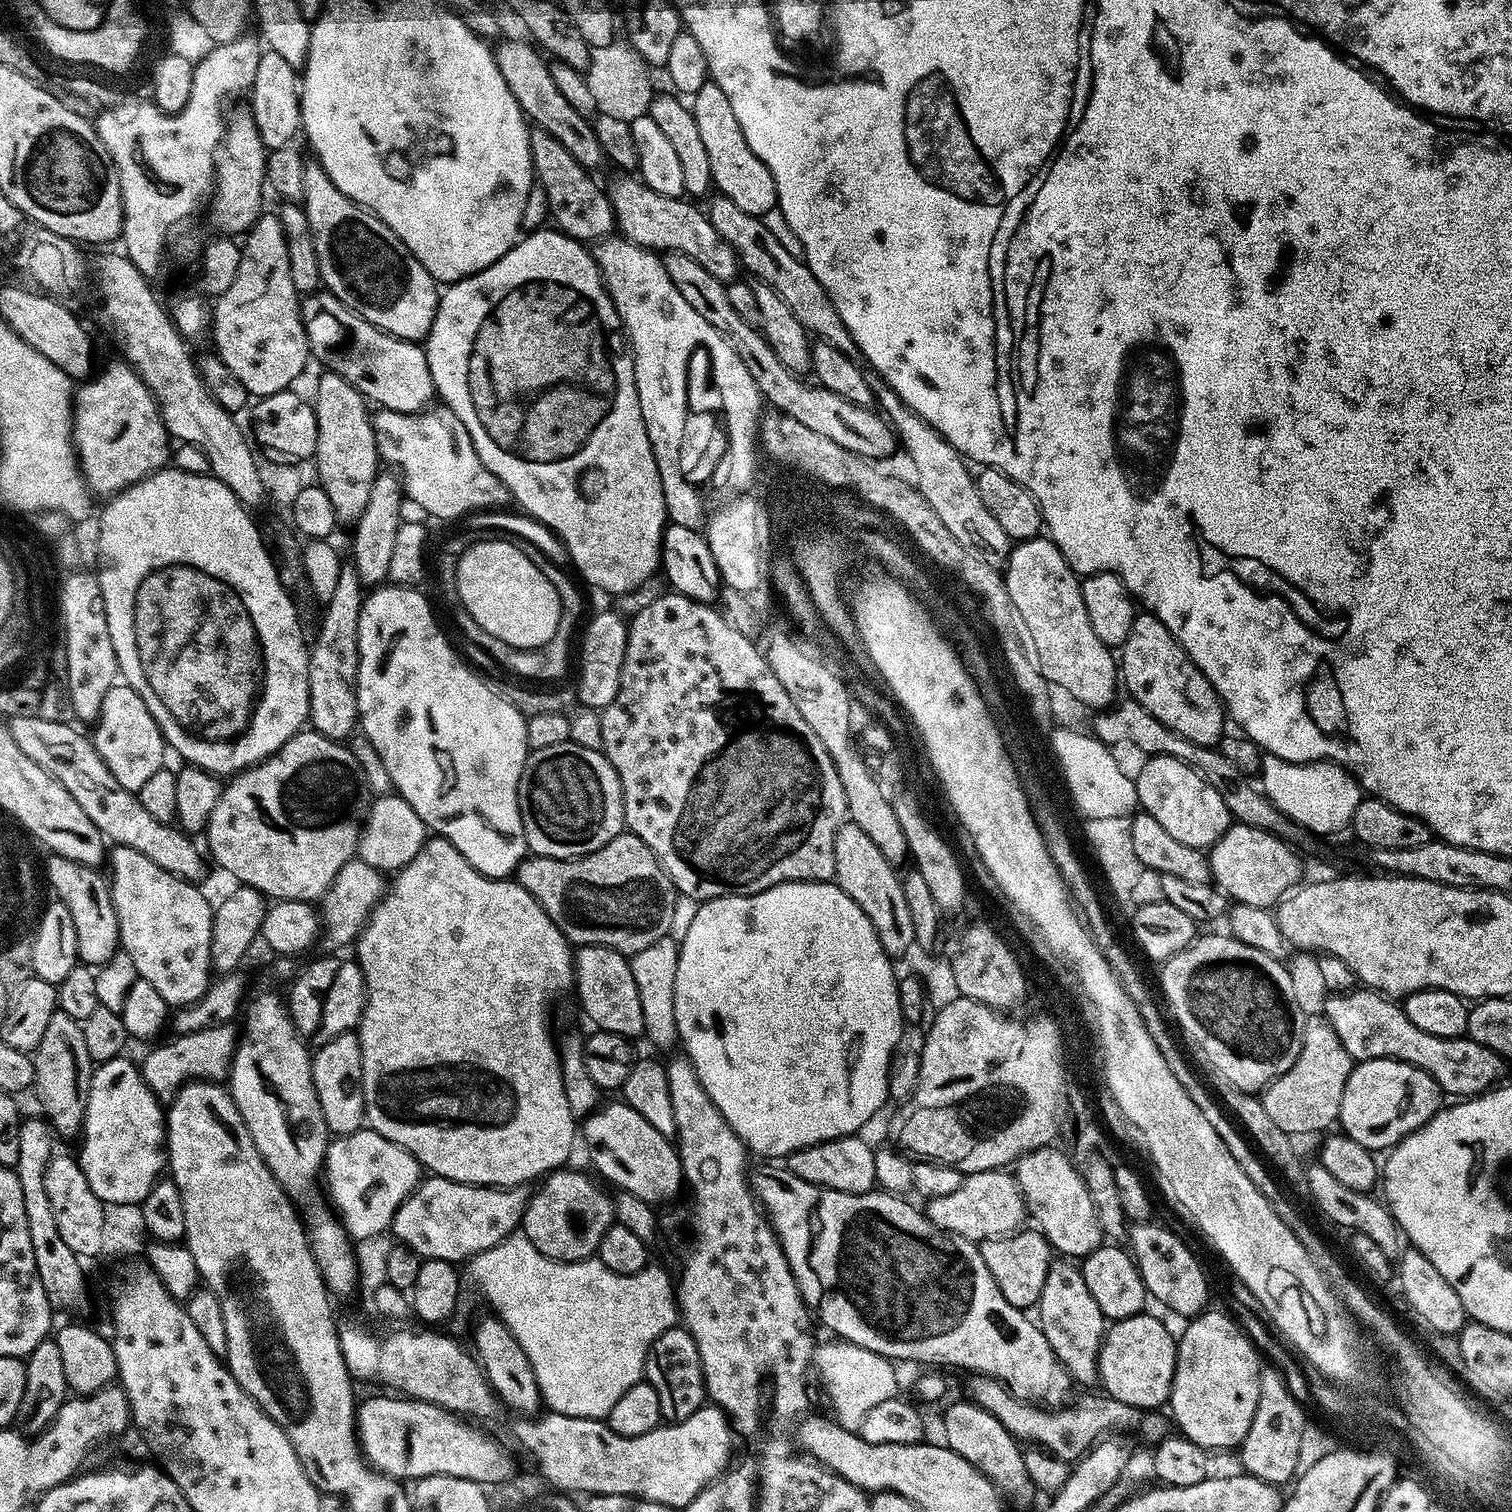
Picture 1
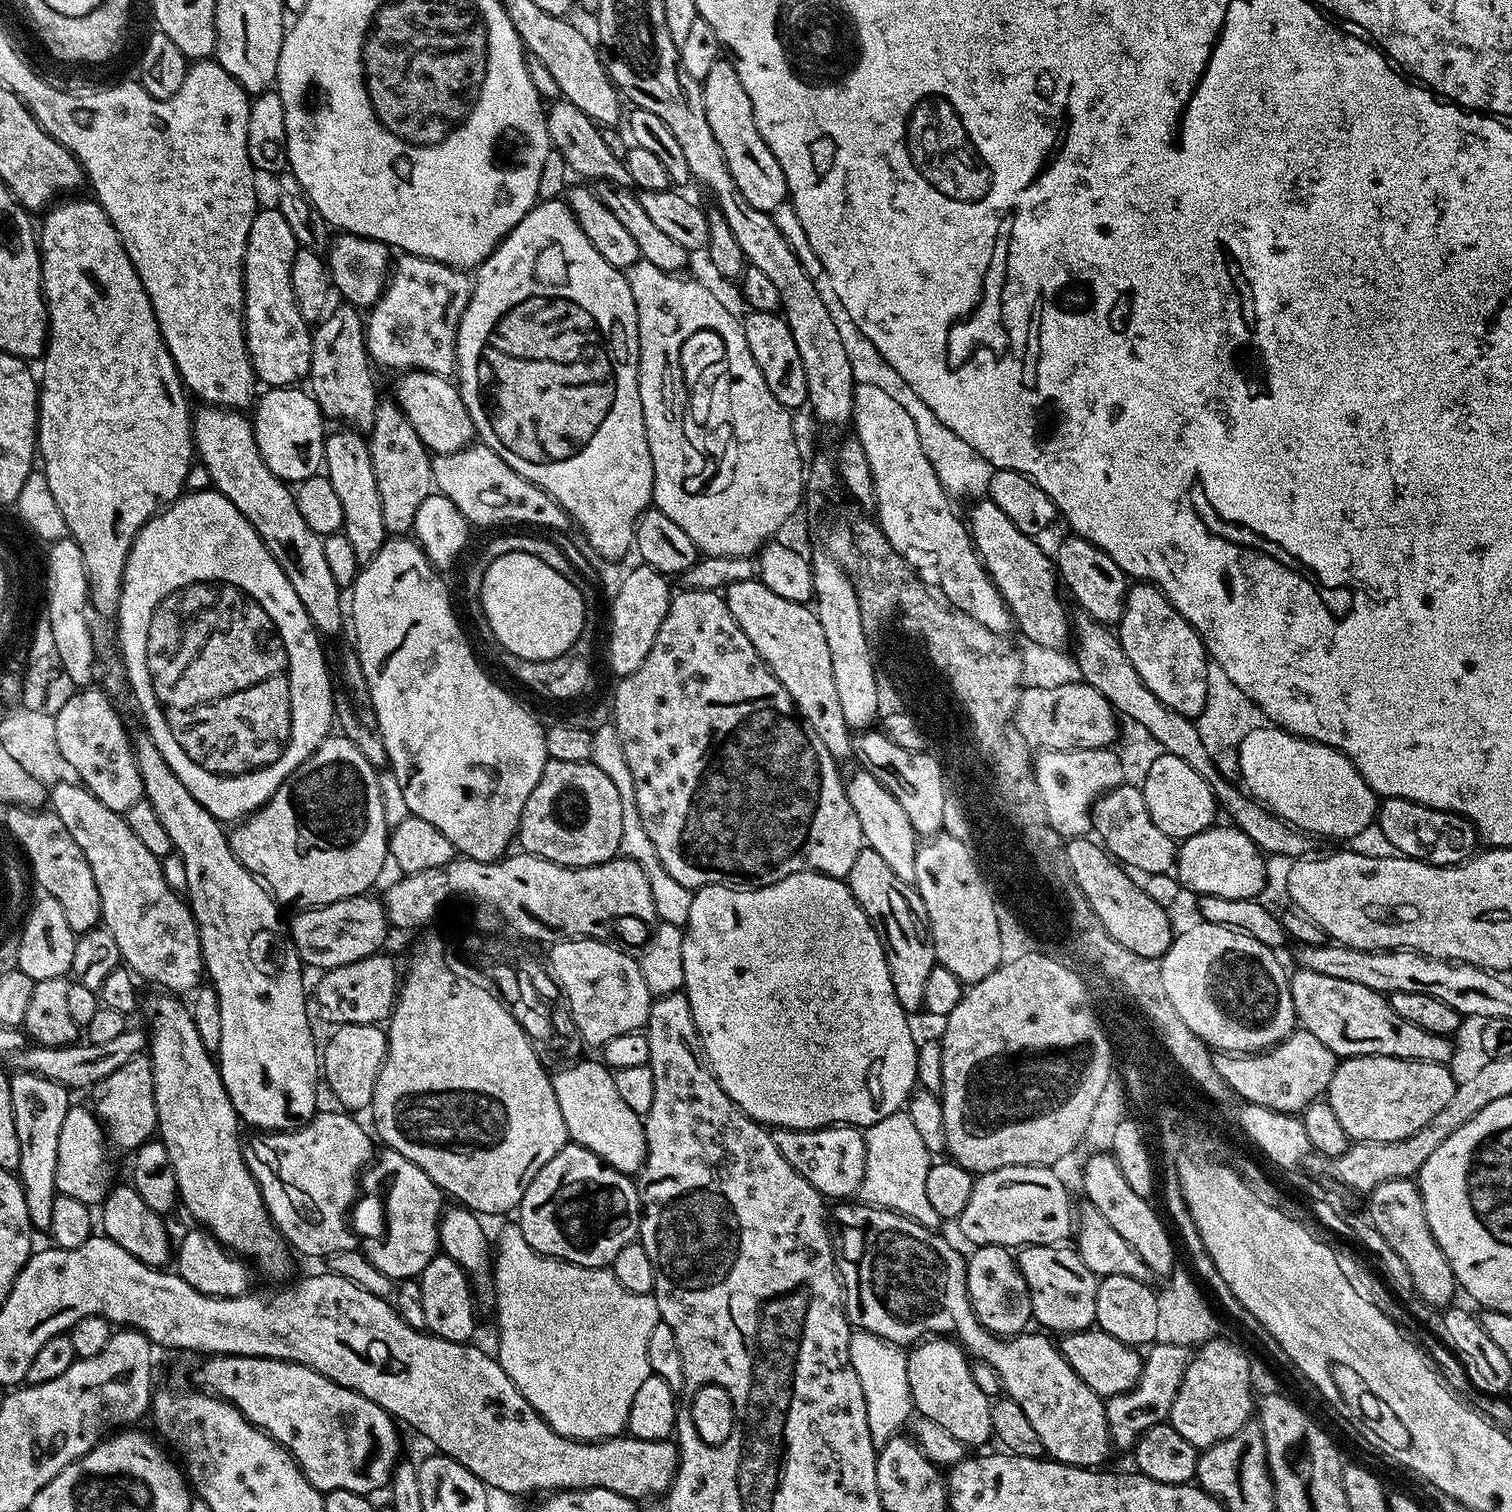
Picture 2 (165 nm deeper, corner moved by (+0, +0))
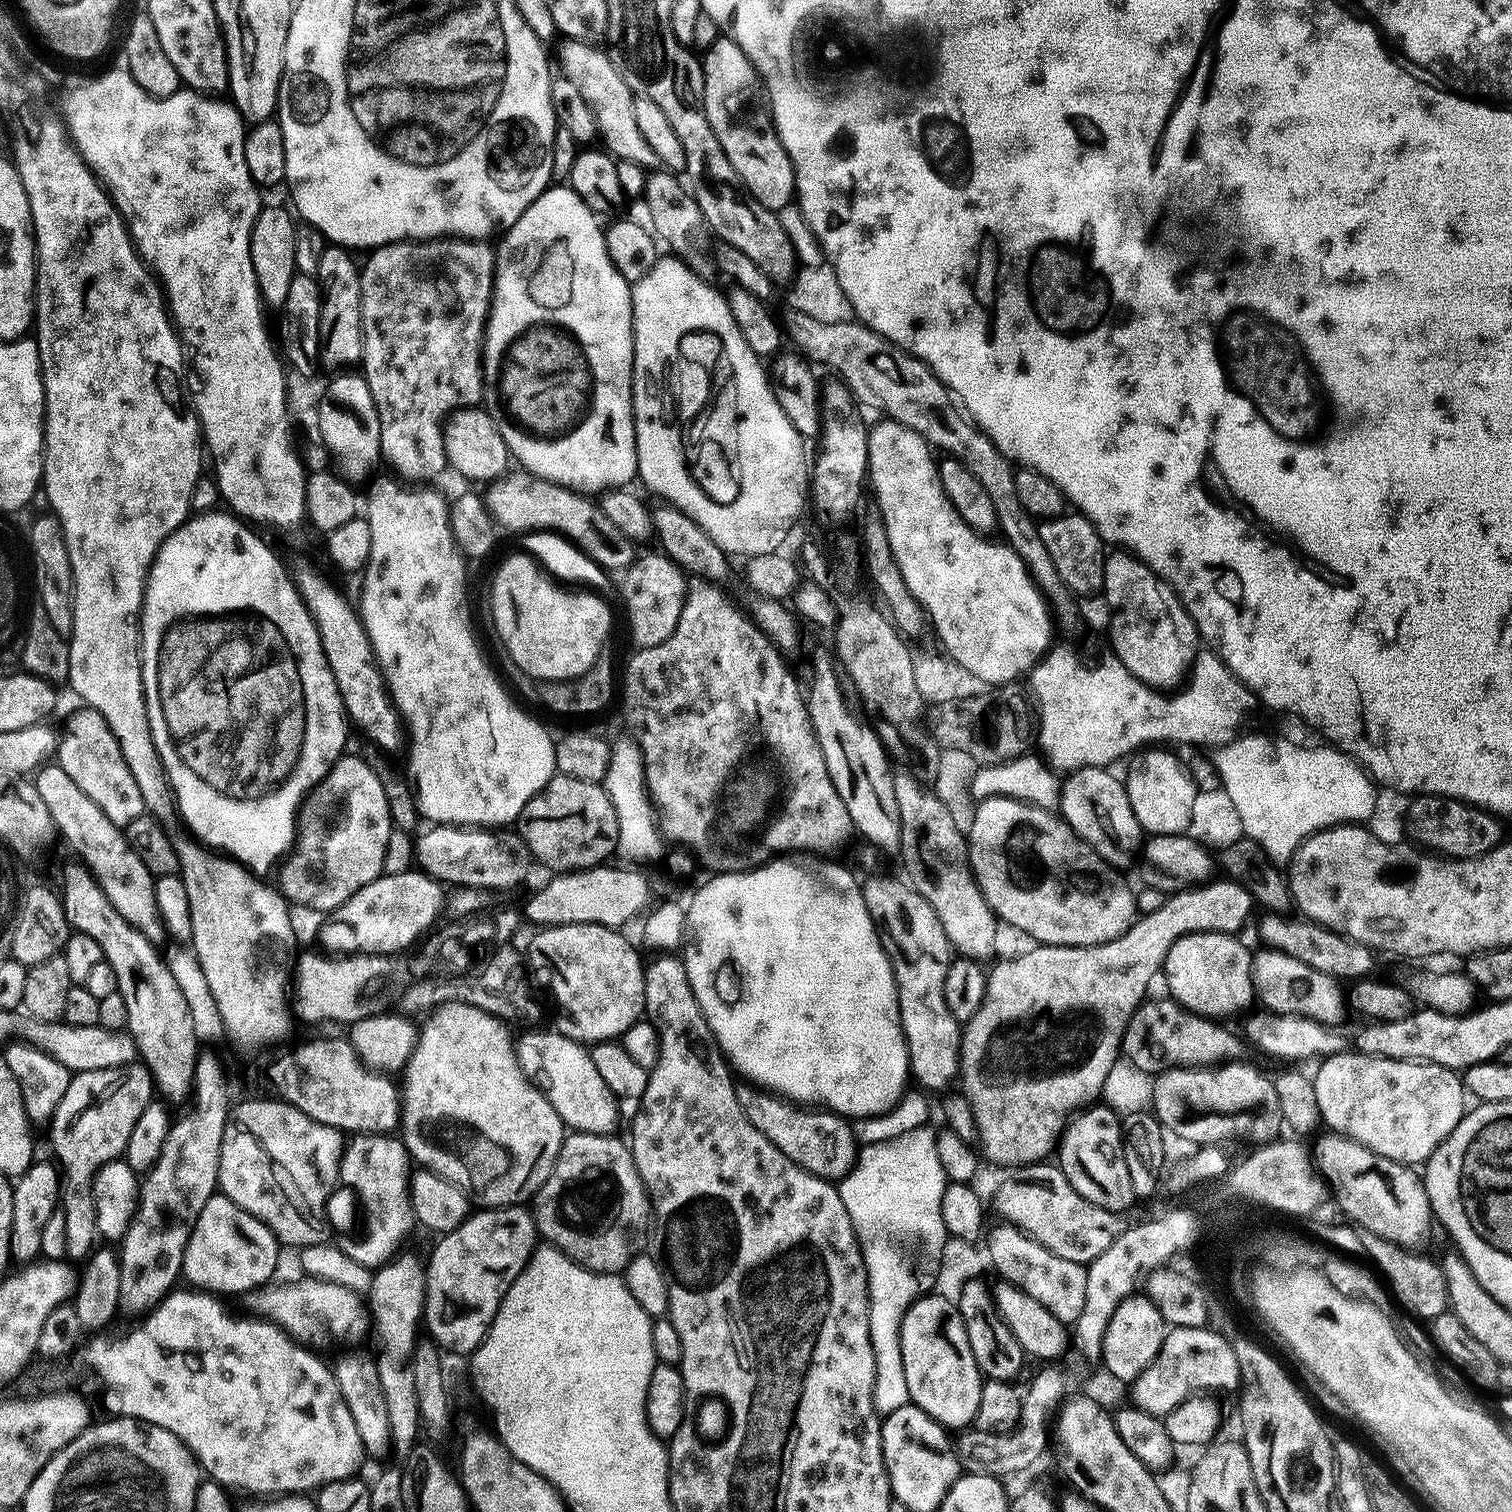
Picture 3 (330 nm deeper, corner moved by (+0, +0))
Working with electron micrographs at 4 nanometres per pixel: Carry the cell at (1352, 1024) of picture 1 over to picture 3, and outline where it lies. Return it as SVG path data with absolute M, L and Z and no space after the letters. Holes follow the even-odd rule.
M1257 951L1252 957L1252 986L1267 1011L1305 1016L1325 1026L1339 1025L1344 1016L1344 1004L1346 1008L1346 996L1340 993L1341 985L1333 977L1298 962L1298 958L1290 958L1285 952L1263 951Z

